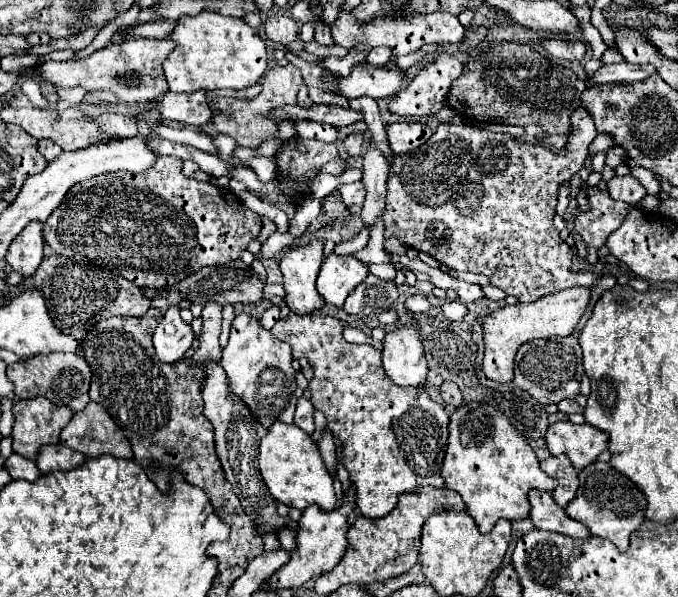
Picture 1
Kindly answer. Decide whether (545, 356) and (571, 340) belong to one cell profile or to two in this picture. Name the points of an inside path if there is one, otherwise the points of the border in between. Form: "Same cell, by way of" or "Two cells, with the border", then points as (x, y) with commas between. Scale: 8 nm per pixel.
Same cell, by way of (560, 352)

